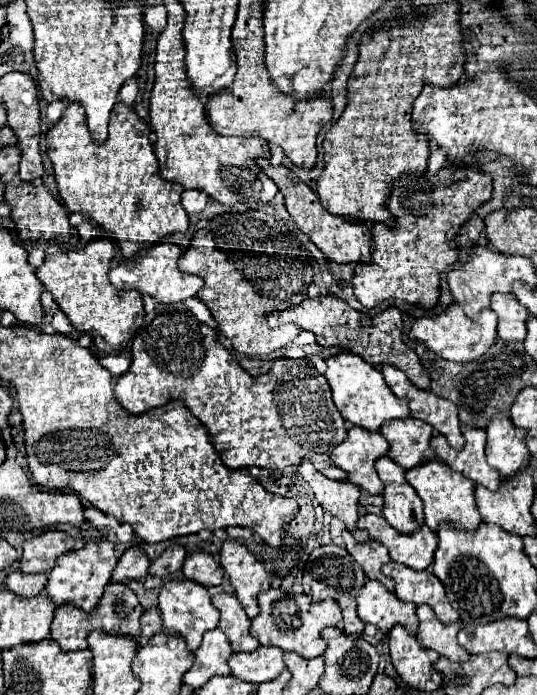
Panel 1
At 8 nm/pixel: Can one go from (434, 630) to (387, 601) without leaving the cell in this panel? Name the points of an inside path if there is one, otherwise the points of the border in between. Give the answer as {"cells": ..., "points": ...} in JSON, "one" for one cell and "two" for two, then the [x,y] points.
{"cells":"two","points":[[416,606],[416,614],[420,621],[420,625],[416,634]]}

